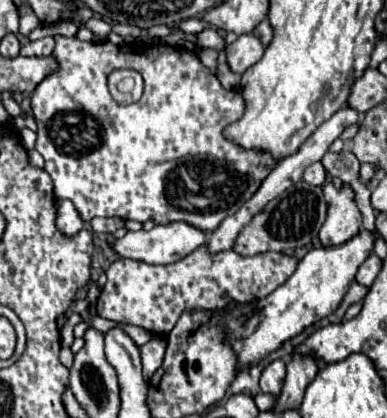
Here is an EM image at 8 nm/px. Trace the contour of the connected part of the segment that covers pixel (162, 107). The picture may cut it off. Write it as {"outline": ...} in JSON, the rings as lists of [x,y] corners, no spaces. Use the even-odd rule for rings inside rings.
{"outline":[[[55,35],[55,51],[53,51],[53,59],[57,61],[57,71],[49,73],[33,91],[31,95],[31,107],[33,107],[33,115],[37,121],[37,145],[35,149],[43,155],[45,159],[45,171],[51,175],[53,179],[53,191],[55,197],[61,199],[69,199],[77,213],[81,215],[83,221],[91,221],[93,217],[121,217],[121,219],[133,219],[139,223],[145,223],[149,219],[153,219],[155,225],[167,225],[167,223],[175,223],[175,221],[183,221],[189,223],[201,231],[205,231],[207,235],[213,233],[221,221],[233,213],[237,213],[243,203],[247,203],[261,187],[261,183],[267,179],[267,175],[277,167],[277,159],[269,153],[269,151],[257,151],[257,149],[245,149],[233,141],[229,141],[227,137],[223,137],[223,129],[235,121],[239,121],[245,113],[245,99],[241,89],[225,89],[217,75],[213,75],[195,53],[189,51],[179,51],[175,47],[169,45],[161,45],[161,43],[145,43],[145,41],[135,41],[135,43],[125,43],[125,45],[113,45],[109,41],[103,43],[85,43],[79,41],[77,37],[63,37],[63,35]],[[113,69],[133,69],[139,71],[143,81],[145,81],[145,91],[143,97],[137,103],[131,105],[119,105],[117,101],[113,101],[109,89],[107,89],[107,77]]]}

